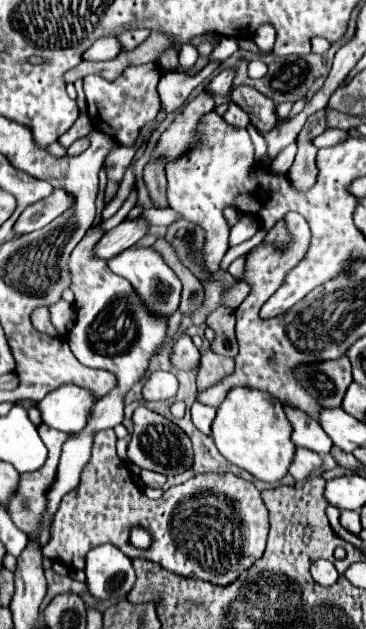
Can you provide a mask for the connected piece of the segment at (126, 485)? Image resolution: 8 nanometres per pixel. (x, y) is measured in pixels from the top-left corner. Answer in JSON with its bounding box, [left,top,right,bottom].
[44,430,268,586]

